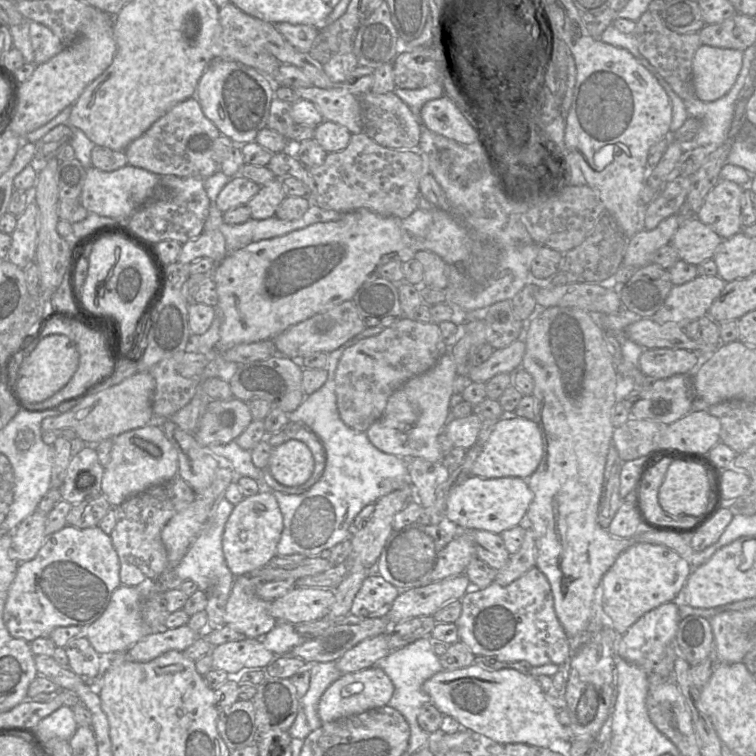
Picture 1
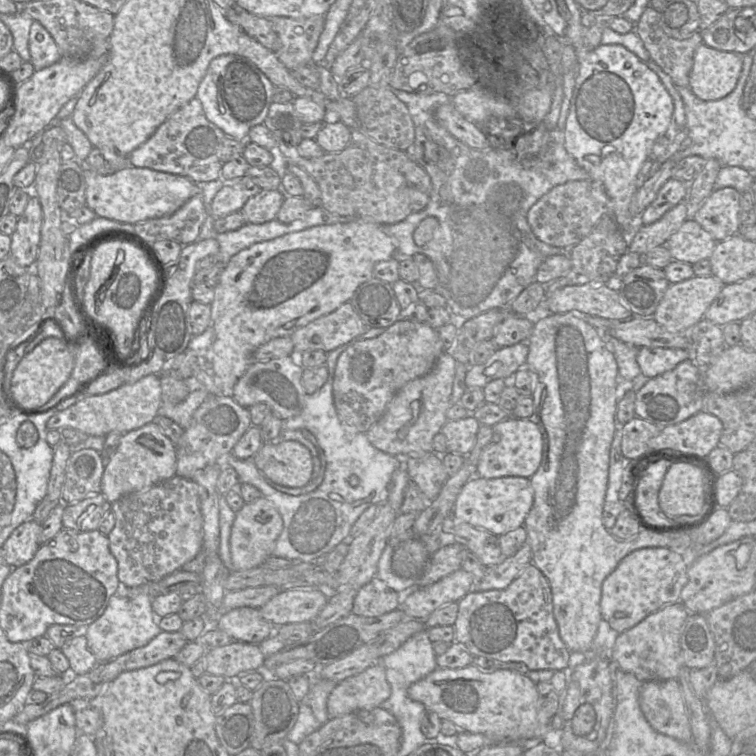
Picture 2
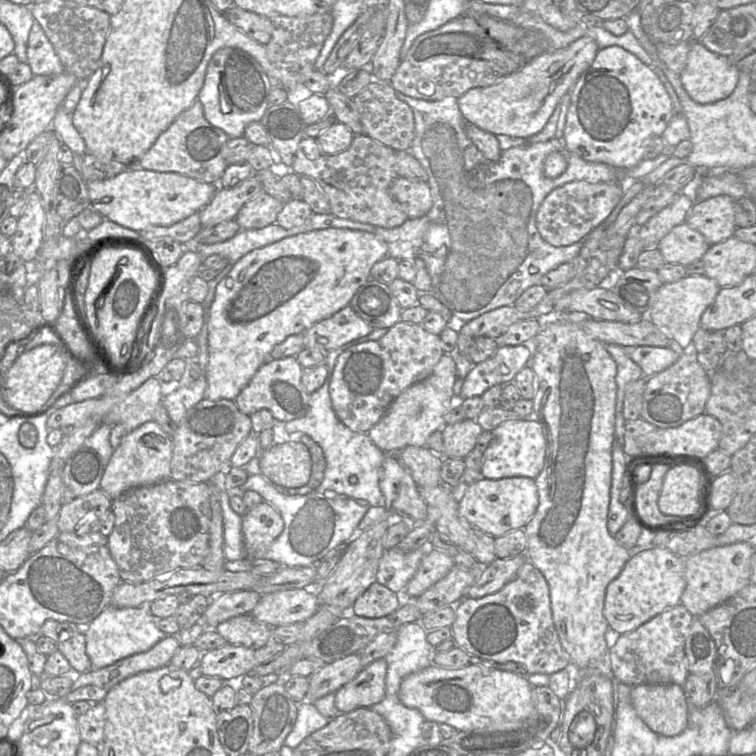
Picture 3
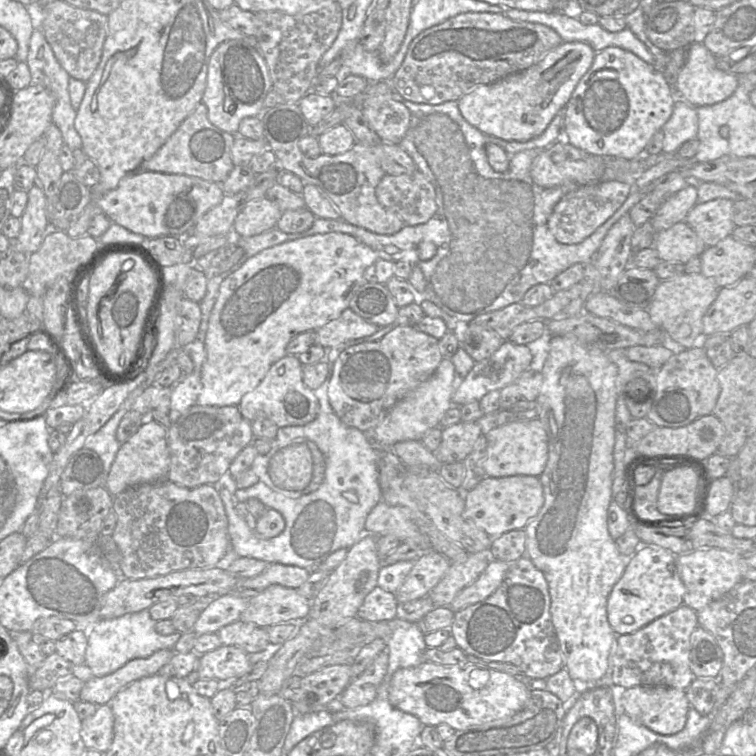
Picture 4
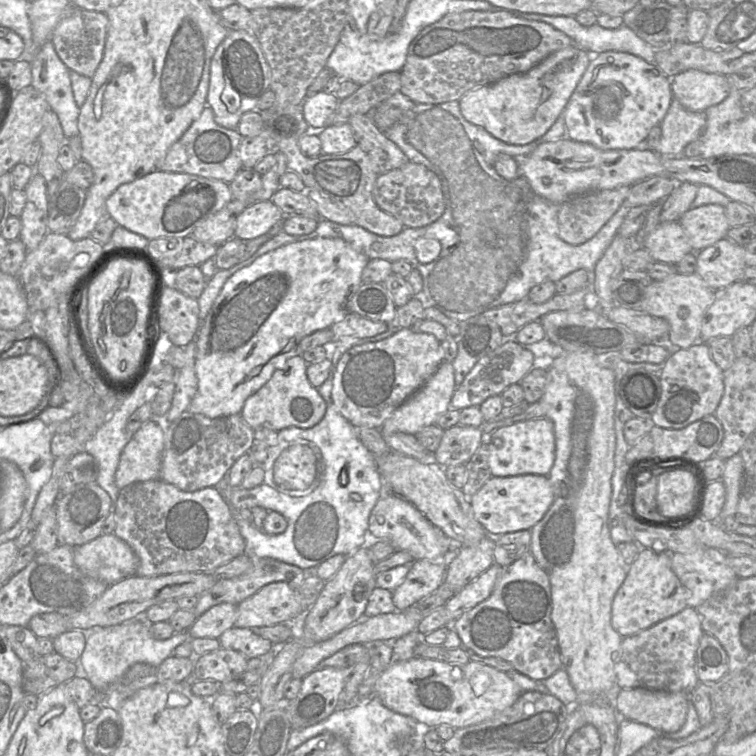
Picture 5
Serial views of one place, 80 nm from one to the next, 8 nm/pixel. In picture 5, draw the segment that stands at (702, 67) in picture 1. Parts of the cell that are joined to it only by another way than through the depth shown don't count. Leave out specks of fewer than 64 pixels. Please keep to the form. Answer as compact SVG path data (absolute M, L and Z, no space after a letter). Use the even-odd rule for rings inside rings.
M691 69L671 78L673 97L691 112L705 111L728 97L731 87L726 75Z

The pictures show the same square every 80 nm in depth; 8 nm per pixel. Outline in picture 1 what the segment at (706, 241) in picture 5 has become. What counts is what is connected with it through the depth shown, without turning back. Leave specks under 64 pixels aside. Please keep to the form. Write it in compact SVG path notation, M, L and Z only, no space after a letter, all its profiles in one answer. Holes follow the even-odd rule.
M719 180L709 191L697 218L723 240L742 231L741 211L744 187L729 180Z

